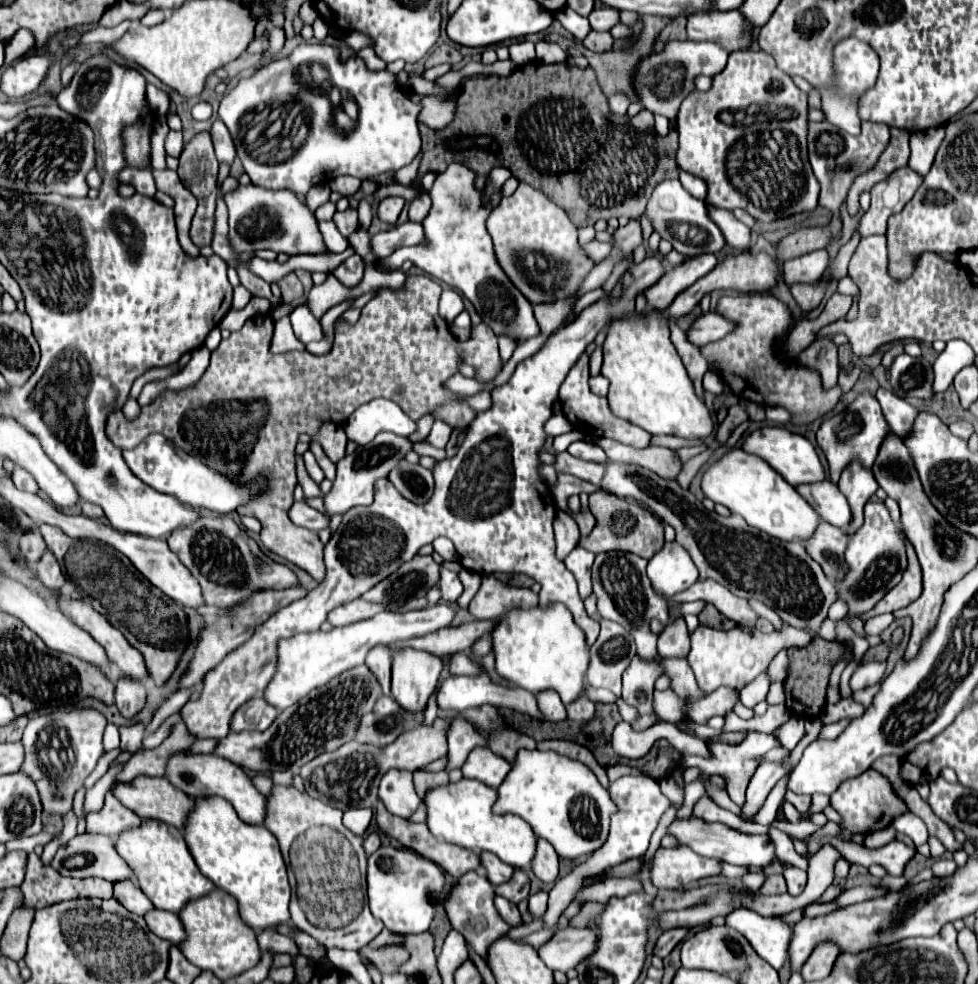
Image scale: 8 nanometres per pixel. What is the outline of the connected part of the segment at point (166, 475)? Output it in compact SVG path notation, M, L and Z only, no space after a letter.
M162 434L148 436L134 450L124 450L124 460L126 460L128 468L154 490L176 496L184 504L206 508L206 510L212 510L218 514L234 512L240 504L246 504L248 498L258 494L260 488L264 486L264 480L256 480L248 486L238 486L238 484L230 482L226 476L222 476L218 472L210 472L210 468L206 468L200 460L194 460L194 456L188 456L186 452L182 452L178 446L174 446L170 440L166 440Z

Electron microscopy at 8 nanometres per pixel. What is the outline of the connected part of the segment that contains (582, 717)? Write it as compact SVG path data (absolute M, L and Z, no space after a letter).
M584 694L578 696L574 702L570 702L570 706L566 706L568 710L568 718L576 720L576 722L588 722L594 716L594 702L588 700Z

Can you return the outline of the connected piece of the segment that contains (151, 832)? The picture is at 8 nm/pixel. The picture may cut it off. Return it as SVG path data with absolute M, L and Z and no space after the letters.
M146 818L140 826L120 832L116 838L116 850L126 860L134 878L138 880L140 890L150 898L150 902L160 908L178 914L180 908L198 896L206 896L214 884L198 870L182 832L176 826L170 826L162 820Z

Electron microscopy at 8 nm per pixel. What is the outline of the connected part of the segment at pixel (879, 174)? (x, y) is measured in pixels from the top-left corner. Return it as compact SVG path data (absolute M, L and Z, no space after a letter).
M890 128L890 146L886 146L886 150L882 152L880 160L876 162L876 166L872 170L856 176L854 186L850 188L850 194L848 194L850 214L856 214L856 210L858 210L858 194L860 192L870 190L876 182L888 178L892 174L892 170L898 170L908 164L908 158L910 158L908 138L910 138L908 132L904 132L900 128Z

